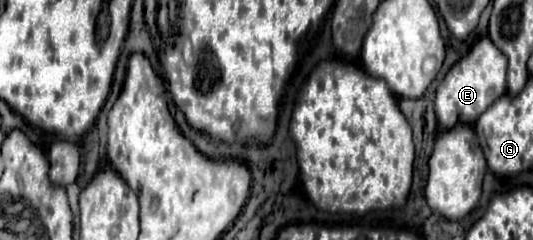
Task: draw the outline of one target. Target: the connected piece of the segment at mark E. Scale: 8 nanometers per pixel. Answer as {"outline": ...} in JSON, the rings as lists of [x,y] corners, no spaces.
{"outline":[[[483,36],[467,56],[463,56],[443,78],[443,82],[437,88],[435,96],[435,112],[439,120],[439,128],[453,128],[457,120],[465,124],[475,124],[475,120],[499,98],[507,92],[505,84],[505,70],[507,70],[507,58],[495,44],[489,40],[489,36]]]}

